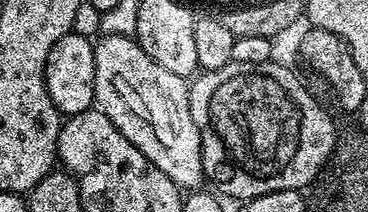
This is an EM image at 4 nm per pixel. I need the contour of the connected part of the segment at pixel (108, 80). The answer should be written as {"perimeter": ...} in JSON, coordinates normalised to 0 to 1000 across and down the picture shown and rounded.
{"perimeter":[[[272,165],[255,212],[258,491],[269,524],[291,542],[296,575],[307,575],[307,594],[318,594],[318,613],[329,613],[329,632],[340,632],[340,651],[351,651],[351,670],[361,670],[361,689],[372,689],[372,708],[394,726],[394,745],[405,745],[418,792],[448,816],[489,892],[538,892],[557,835],[546,651],[519,552],[519,420],[511,382],[448,330],[448,311],[427,311],[427,292],[416,292],[416,274],[405,274],[405,255],[383,236],[378,193],[353,170]]]}

